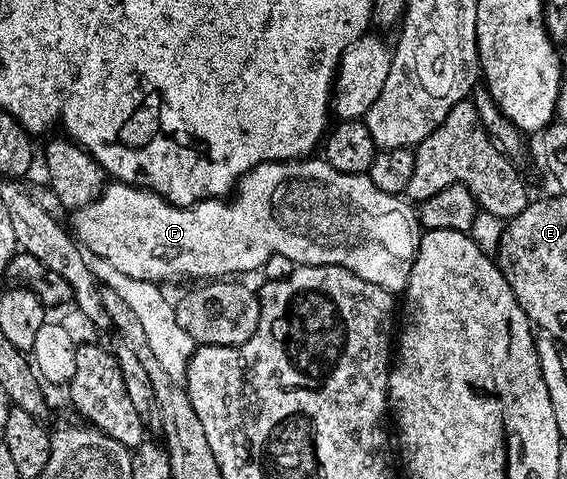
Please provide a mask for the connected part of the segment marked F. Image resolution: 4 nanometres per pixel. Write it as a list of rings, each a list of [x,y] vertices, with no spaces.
[[[306,157],[300,161],[286,161],[284,163],[261,163],[253,167],[247,174],[242,175],[235,187],[235,194],[226,201],[224,198],[201,199],[198,203],[193,203],[190,207],[175,207],[163,195],[158,195],[156,191],[150,191],[144,187],[134,187],[131,183],[113,181],[102,190],[93,202],[86,207],[76,208],[72,212],[73,227],[72,234],[76,242],[90,256],[98,255],[102,259],[102,264],[119,269],[119,273],[127,273],[127,277],[139,279],[143,283],[150,285],[164,284],[164,279],[197,279],[193,281],[217,281],[222,277],[233,277],[236,271],[253,271],[256,267],[261,267],[272,255],[282,255],[285,259],[290,259],[290,264],[298,267],[318,267],[319,265],[331,265],[332,267],[342,267],[359,277],[363,281],[371,281],[371,285],[379,285],[383,289],[394,293],[404,292],[409,283],[409,274],[413,268],[413,262],[417,256],[417,250],[421,244],[423,228],[416,210],[408,207],[410,204],[404,198],[396,195],[389,195],[381,192],[369,179],[368,174],[348,175],[339,173],[330,163],[325,162],[321,157]]]

